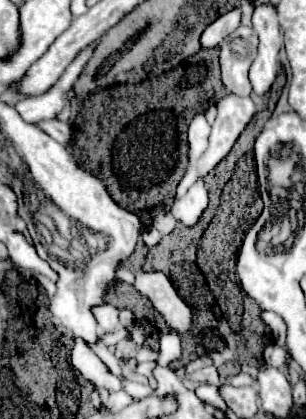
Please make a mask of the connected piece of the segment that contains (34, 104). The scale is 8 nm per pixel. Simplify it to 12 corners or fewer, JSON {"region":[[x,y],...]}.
{"region":[[84,47],[42,97],[22,99],[16,111],[38,125],[62,111],[66,95],[96,47]]}

